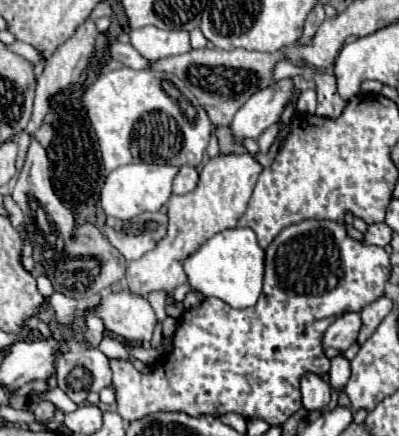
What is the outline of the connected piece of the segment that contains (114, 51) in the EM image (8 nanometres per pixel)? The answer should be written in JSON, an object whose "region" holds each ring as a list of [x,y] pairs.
{"region":[[[114,42],[110,48],[108,48],[110,56],[118,62],[122,62],[124,66],[128,68],[134,68],[134,70],[148,70],[154,62],[150,60],[144,60],[144,56],[140,56],[140,52],[136,52],[136,48],[132,48],[130,44],[120,44],[120,42]]]}

